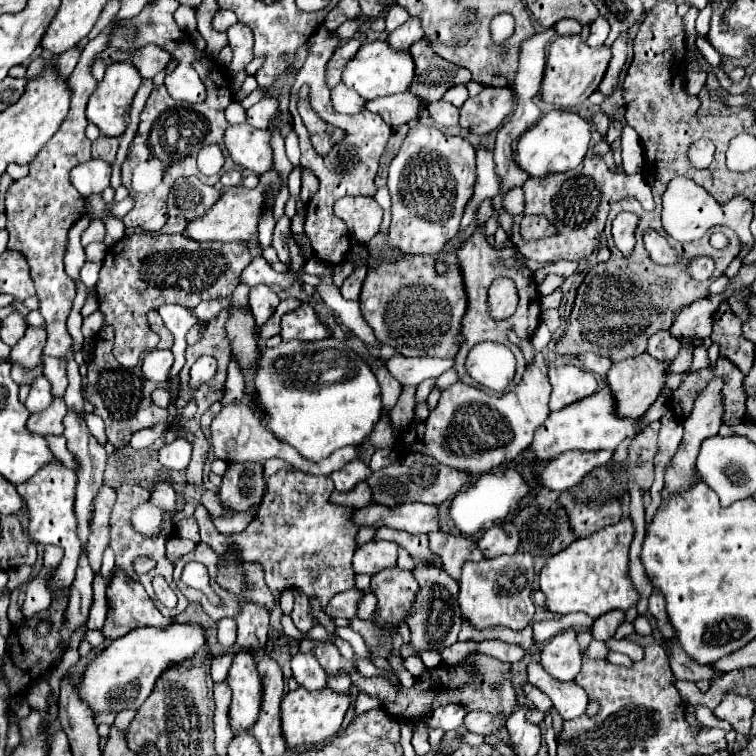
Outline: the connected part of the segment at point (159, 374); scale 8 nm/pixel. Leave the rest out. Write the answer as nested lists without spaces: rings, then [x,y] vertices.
[[[153,350],[143,358],[143,374],[153,382],[165,382],[173,364],[171,350]]]

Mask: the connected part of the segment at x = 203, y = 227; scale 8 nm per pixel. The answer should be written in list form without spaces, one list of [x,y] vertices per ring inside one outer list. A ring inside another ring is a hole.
[[[245,186],[227,188],[221,198],[199,218],[187,222],[183,234],[197,242],[251,242],[255,238],[255,226],[259,222],[259,202],[263,202],[263,186],[249,190]]]

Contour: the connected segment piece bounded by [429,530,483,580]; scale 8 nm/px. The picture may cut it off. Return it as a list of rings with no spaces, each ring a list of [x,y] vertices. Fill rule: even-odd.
[[[431,532],[429,534],[429,550],[439,556],[443,570],[453,578],[459,580],[461,568],[467,560],[479,562],[483,560],[481,550],[475,546],[471,538],[465,536],[453,536],[445,532]]]

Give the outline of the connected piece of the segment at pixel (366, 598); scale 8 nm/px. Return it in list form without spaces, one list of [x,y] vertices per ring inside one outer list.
[[[371,590],[363,592],[363,596],[361,596],[361,600],[359,600],[357,606],[359,606],[359,618],[361,620],[369,620],[373,616],[373,612],[377,610],[377,598],[375,598],[375,594]]]

